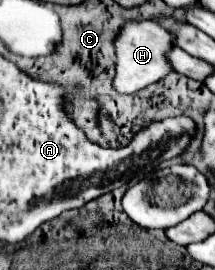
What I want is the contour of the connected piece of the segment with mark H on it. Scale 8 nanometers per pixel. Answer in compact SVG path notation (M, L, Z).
M126 22L114 42L116 48L116 78L114 88L122 94L134 94L172 72L172 64L166 58L166 52L172 50L172 34L156 22Z

